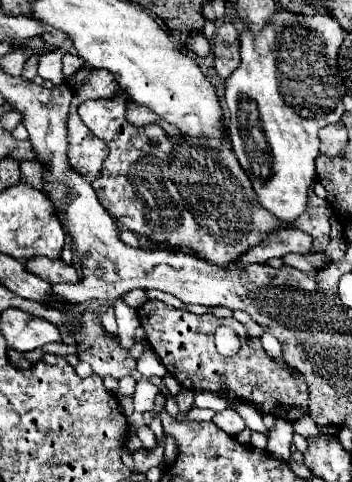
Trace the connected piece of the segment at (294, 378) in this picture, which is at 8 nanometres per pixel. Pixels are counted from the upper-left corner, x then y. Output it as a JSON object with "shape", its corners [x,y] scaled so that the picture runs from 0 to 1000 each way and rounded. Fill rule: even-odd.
{"shape":[[[420,622],[392,639],[398,672],[415,689],[415,705],[432,726],[455,739],[472,768],[534,809],[597,809],[636,813],[642,805],[665,809],[676,826],[716,834],[739,855],[795,863],[813,871],[847,871],[875,859],[875,805],[858,776],[830,776],[818,763],[784,755],[744,726],[739,701],[705,697],[699,680],[670,660],[614,660],[602,651],[557,656],[528,643],[500,643],[455,622]],[[619,676],[659,676],[682,705],[688,722],[670,739],[636,743],[614,730],[608,718],[608,685]],[[642,801],[642,805],[631,805]]]}

